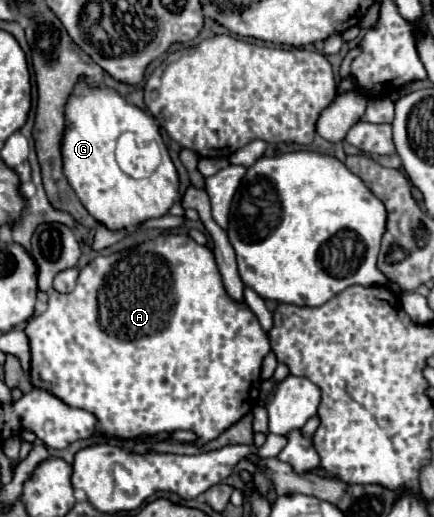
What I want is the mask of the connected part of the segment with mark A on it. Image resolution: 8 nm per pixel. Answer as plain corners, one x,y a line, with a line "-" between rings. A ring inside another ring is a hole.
165,235
127,251
119,251
107,257
103,255
95,257
91,263
87,263
79,271
77,287
73,289
73,293
51,291
47,311
33,317
27,323
25,333
31,345
31,383
39,389
51,391
53,395
57,395
61,401
65,401
71,407
79,407
93,413
97,417
99,431
107,435
115,435
119,439
137,439
141,435
157,435
157,433
169,433
175,429
187,429
197,435
197,441
195,441
197,447
217,439
225,429
237,423
243,415
247,415
259,403
261,363
263,363
263,357
271,351
267,331
259,325
255,313
245,303
239,303
227,295
213,251
209,247
195,243
189,235

